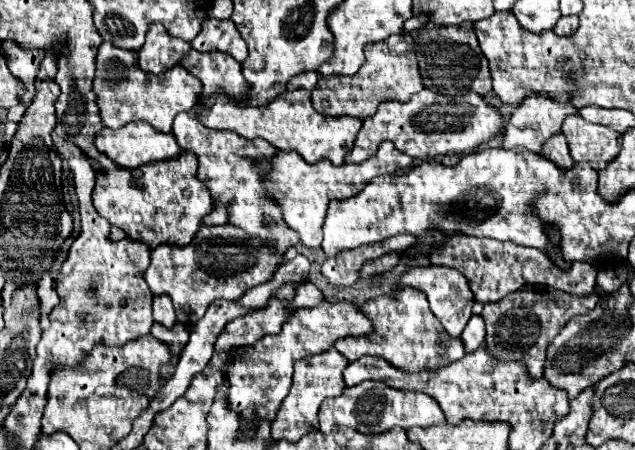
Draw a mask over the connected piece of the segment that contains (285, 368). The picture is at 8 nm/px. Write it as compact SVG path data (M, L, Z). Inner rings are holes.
M324 301L310 309L294 309L276 335L264 335L254 345L236 349L234 363L228 369L230 407L242 415L242 427L252 419L274 419L280 403L288 395L292 379L292 363L308 355L320 353L334 345L336 339L346 335L370 335L372 321L362 313L360 305L352 301ZM256 413L256 417L254 417Z

